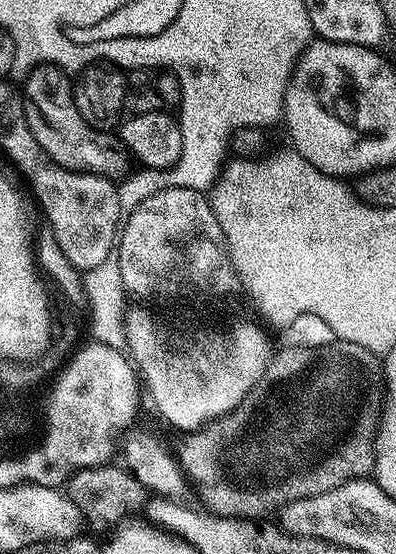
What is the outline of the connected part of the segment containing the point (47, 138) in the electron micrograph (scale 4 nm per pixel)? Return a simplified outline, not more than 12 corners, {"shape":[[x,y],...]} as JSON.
{"shape":[[29,69],[25,121],[59,166],[126,175],[127,153],[83,122],[70,77]]}

